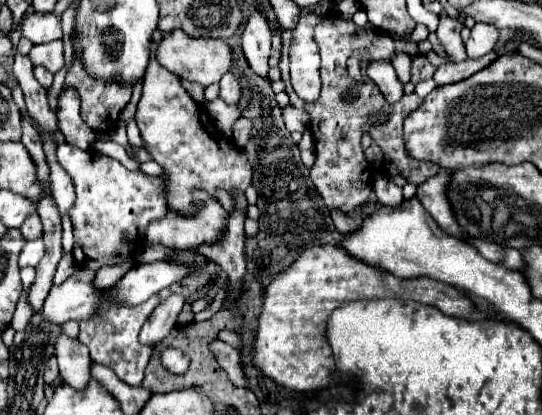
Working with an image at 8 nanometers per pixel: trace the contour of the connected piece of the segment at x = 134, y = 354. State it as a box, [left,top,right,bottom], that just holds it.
[79,296,159,386]

